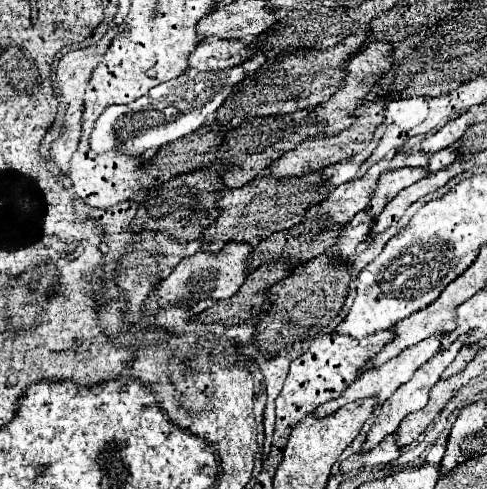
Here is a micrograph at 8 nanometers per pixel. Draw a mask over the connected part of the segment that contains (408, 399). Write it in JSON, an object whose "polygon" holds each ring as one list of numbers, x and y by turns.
{"polygon":[[458,337,448,349,436,353,430,361,426,361,422,367,418,367,416,373,412,375,412,379,410,379,408,383,400,385,400,387,394,391,394,395,380,407,380,415,378,415,376,423,370,427,370,431,368,431,368,435,366,435,366,441,362,443,362,449,360,449,360,451,370,451,372,447,376,447,386,435,392,435,392,433,396,431,398,423,400,423,406,415,410,415,410,413,414,413,414,411,420,411,420,409,428,403,428,391,430,391,430,387,440,379,442,371,450,365,450,361,454,361,454,357,456,357,456,353,462,349,464,341,466,341,466,337]]}

